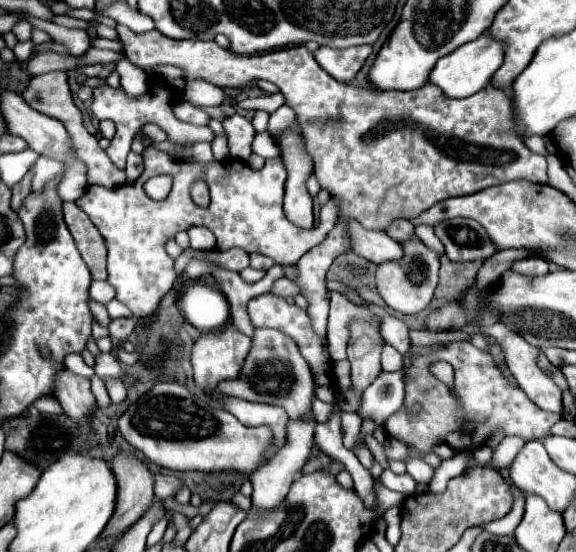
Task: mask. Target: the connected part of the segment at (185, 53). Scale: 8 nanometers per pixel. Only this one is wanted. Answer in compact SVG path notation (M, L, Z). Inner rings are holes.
M116 26L118 38L124 46L124 56L140 66L158 66L172 64L186 74L190 80L206 80L220 88L246 88L248 82L264 78L274 82L286 98L286 104L296 112L298 122L304 122L306 150L314 158L314 176L320 182L320 188L328 190L334 200L338 200L338 220L326 240L312 250L308 250L296 264L298 274L292 278L300 294L308 300L308 316L312 318L314 330L326 338L326 318L328 318L328 290L324 286L324 274L336 256L350 250L348 224L356 220L366 230L384 232L394 220L412 220L432 208L434 204L454 198L474 194L478 190L506 184L512 180L530 180L530 182L548 182L546 176L546 156L534 154L528 146L514 134L510 120L510 98L496 88L484 88L478 94L472 94L462 100L448 100L434 90L434 86L422 86L410 92L374 92L370 88L354 88L334 80L326 74L306 46L282 48L256 56L232 54L232 50L220 48L216 42L204 40L172 40L158 30L146 34L134 34L126 26Z

